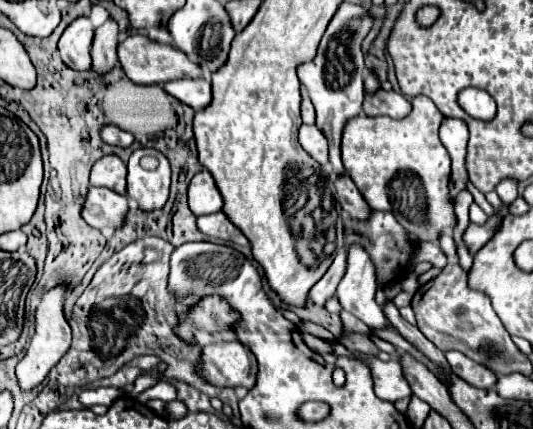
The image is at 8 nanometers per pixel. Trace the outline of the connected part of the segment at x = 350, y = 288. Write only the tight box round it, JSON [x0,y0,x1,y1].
[337,244,387,330]

